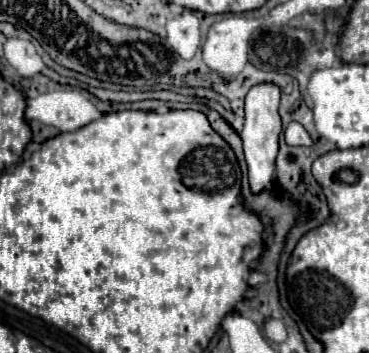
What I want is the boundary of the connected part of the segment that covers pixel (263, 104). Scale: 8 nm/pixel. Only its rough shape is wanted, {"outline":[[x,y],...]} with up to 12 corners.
{"outline":[[253,86],[241,132],[251,192],[273,186],[279,88]]}

